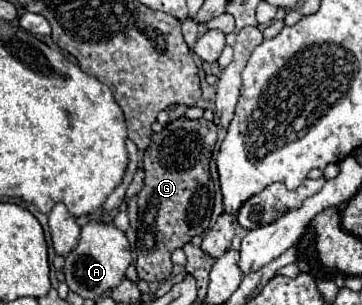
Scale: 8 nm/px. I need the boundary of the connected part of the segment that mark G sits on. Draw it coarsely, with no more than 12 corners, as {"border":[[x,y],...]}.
{"border":[[216,125],[152,135],[138,193],[136,271],[164,281],[170,253],[208,229]]}

